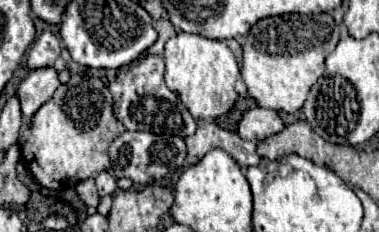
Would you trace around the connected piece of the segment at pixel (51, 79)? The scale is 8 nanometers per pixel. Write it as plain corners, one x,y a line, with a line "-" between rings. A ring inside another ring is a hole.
43,67
43,69
33,69
29,75
21,81
17,89
17,97
21,99
21,111
25,115
25,121
33,117
33,113
51,99
55,89
59,87
57,71
53,67

